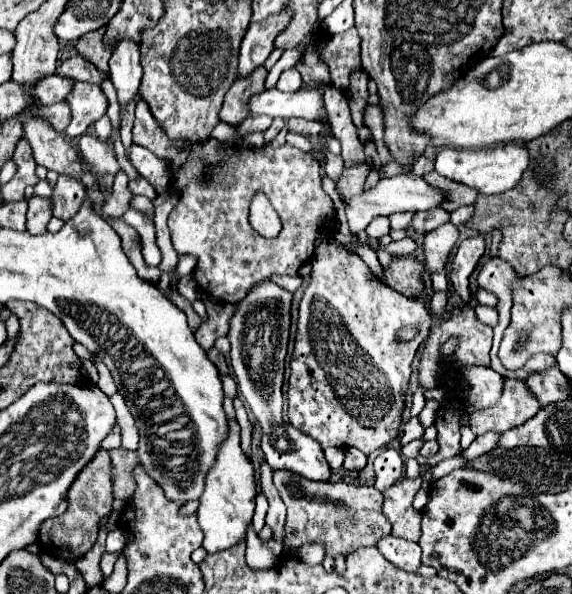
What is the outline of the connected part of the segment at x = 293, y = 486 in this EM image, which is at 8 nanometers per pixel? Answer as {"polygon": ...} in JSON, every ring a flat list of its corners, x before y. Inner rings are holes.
{"polygon":[[274,471,274,485,288,507,284,539,288,547,320,543,324,545,326,555,348,557,350,553,368,545,376,545,382,537,390,535,388,519,382,513,384,495,374,487,310,481,288,471]]}

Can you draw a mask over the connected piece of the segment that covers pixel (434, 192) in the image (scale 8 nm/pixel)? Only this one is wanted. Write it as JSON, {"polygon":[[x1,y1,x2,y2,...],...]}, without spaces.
{"polygon":[[402,173,396,177,380,179,372,191,364,191,364,195,352,197,350,201,346,201,346,217,348,217,350,231,360,233,378,215,390,215,396,211,412,211,412,213,428,211,432,207,440,207,442,201,444,201,444,193,440,189,436,189,434,185,428,185,416,173]]}

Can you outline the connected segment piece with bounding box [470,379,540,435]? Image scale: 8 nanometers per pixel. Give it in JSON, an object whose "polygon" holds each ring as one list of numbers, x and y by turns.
{"polygon":[[518,379,504,381,504,393,500,401,490,407,470,415,470,427,474,435,484,435,488,431,504,433,512,427,522,425,528,417,534,417,540,411,538,399,530,393,528,385]]}

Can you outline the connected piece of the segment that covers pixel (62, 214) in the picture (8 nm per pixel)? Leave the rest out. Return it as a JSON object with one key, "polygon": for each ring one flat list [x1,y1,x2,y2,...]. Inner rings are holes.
{"polygon":[[60,175,52,193,54,201,54,217,60,217,64,221,72,219,74,213,80,209,80,201,86,195,86,187,82,179,70,177,70,175]]}

